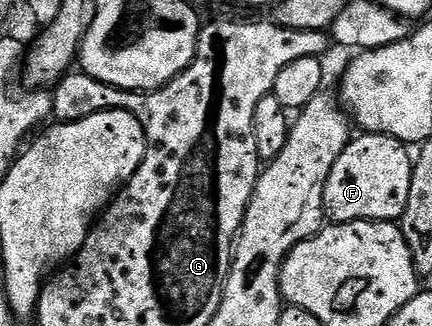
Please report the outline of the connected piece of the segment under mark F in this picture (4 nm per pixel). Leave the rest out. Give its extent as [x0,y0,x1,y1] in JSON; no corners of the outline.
[323,132,414,223]

